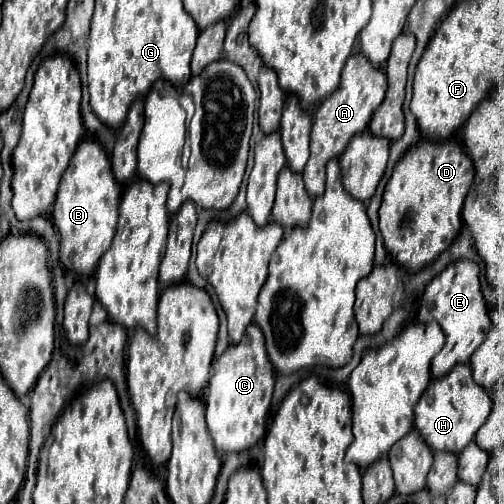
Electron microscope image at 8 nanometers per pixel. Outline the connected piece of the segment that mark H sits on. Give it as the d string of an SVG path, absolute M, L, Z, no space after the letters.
M456 365L446 377L434 379L424 395L420 397L414 413L414 427L432 447L432 451L446 451L458 455L470 441L474 441L476 431L484 425L492 409L492 399L488 391L478 387L472 379L472 371L468 365Z

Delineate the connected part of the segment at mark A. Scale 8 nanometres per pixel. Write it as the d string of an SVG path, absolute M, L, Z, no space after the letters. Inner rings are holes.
M360 53L350 55L342 71L340 89L334 91L330 97L326 97L314 113L314 125L310 135L310 159L304 167L304 185L310 197L320 197L324 193L326 163L334 157L340 157L350 139L368 129L368 119L372 117L372 111L382 103L384 91L386 91L384 71L372 67L368 59Z

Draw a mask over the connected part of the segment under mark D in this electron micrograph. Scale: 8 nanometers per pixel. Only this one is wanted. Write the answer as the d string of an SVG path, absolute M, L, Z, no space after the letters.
M422 141L414 149L410 149L410 153L406 153L404 159L396 165L386 185L382 207L380 207L380 233L388 253L402 267L410 271L420 271L452 245L454 237L462 227L462 203L466 199L472 179L474 179L472 161L462 151L462 147L454 141L444 141L444 143Z

